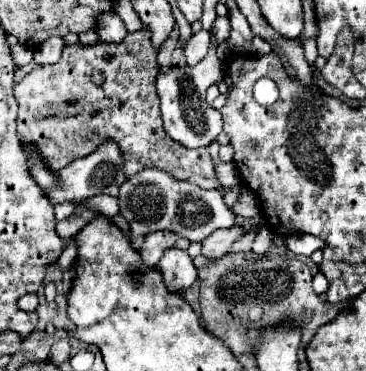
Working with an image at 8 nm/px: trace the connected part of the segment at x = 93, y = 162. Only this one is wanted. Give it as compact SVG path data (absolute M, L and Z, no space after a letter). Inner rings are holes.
M112 140L102 142L92 154L70 162L66 168L62 168L58 172L60 176L60 184L58 188L54 188L52 192L48 192L46 196L50 198L52 204L60 204L66 200L82 200L82 198L90 198L96 194L110 194L110 196L118 196L118 186L122 182L126 182L126 174L124 174L124 160L122 160L122 150L118 148L118 144L114 144Z

